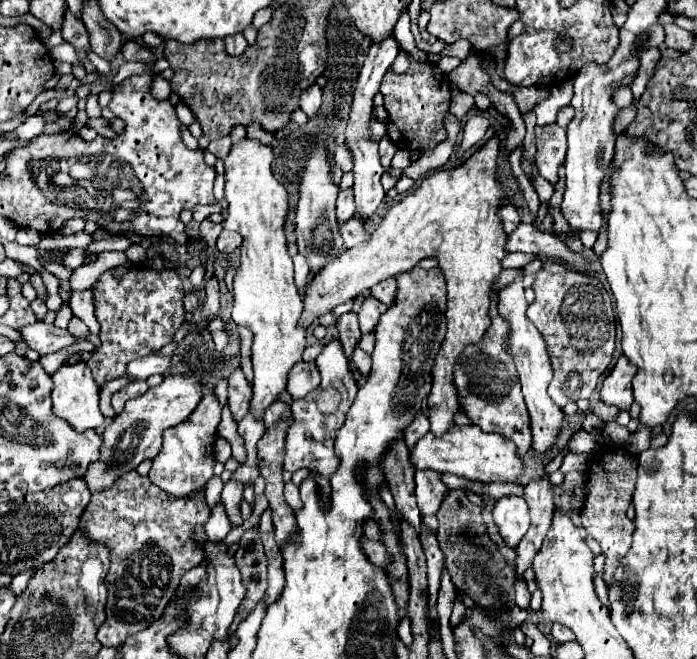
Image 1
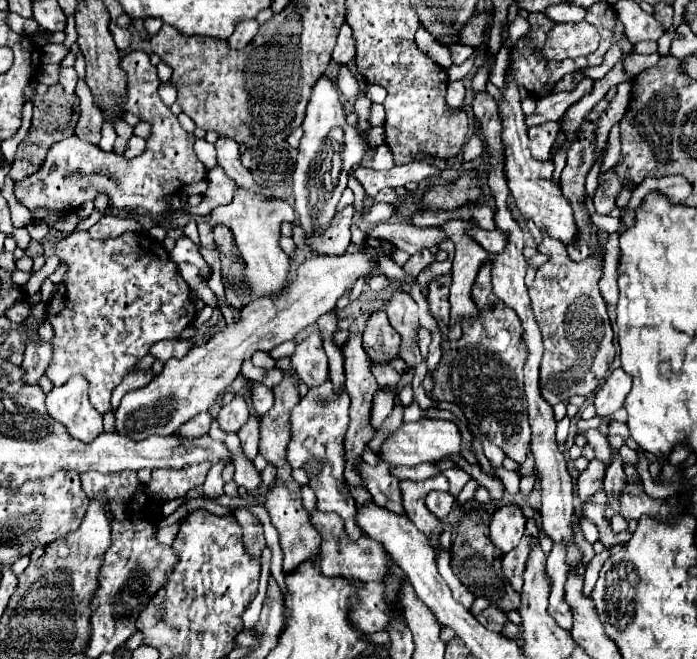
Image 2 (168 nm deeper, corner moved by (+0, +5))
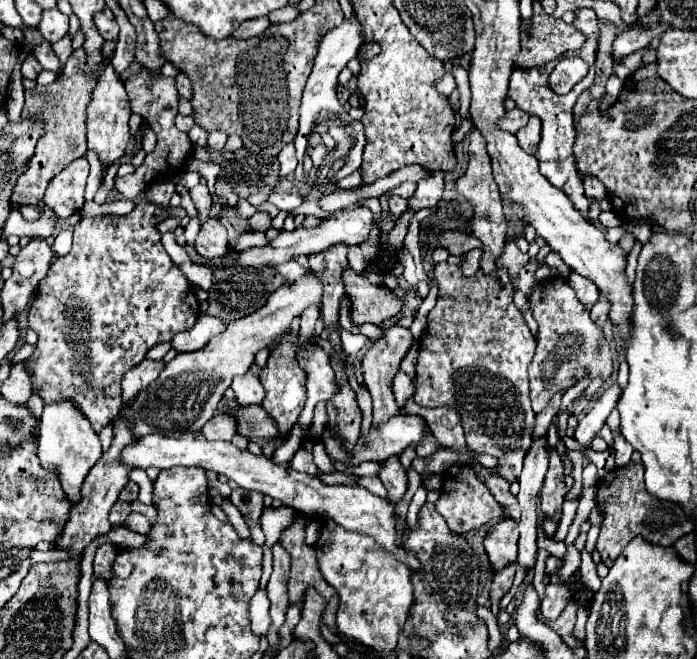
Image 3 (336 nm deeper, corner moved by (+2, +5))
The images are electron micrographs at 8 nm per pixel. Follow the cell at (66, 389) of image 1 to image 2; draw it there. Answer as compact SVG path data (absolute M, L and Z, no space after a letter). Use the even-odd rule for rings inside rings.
M72 375L64 385L52 387L46 395L46 409L72 437L84 443L102 433L102 415L90 405L88 381L82 375Z

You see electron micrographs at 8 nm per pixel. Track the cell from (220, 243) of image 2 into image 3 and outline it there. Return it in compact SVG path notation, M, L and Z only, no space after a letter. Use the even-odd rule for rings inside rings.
M208 219L206 223L202 223L200 233L194 241L194 249L206 259L222 257L228 251L226 227L218 219Z

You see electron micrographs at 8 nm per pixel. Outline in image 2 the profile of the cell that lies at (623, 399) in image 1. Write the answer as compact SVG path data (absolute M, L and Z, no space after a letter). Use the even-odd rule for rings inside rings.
M614 369L596 393L596 399L594 399L596 415L608 417L620 407L624 407L624 399L630 387L632 387L632 377L624 369Z

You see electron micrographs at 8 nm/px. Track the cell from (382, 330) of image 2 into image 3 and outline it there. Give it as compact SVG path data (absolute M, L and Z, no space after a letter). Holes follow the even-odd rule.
M390 327L384 331L384 337L378 341L372 341L370 351L366 353L364 361L362 361L362 371L364 371L364 379L366 379L366 387L372 395L374 401L374 425L380 425L384 421L388 421L390 417L398 415L398 405L394 401L394 393L392 393L392 377L396 375L396 371L400 369L402 359L406 357L406 353L410 351L410 347L414 345L414 337L410 333L410 329L406 327Z

